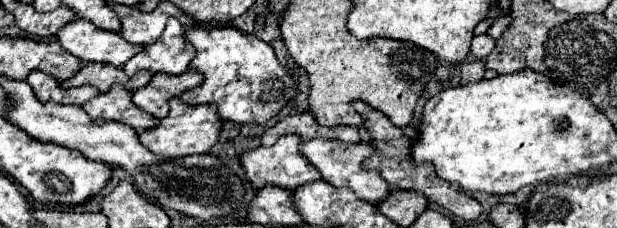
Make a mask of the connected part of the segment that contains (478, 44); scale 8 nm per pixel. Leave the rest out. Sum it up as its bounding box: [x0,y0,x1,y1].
[471,35,495,59]

